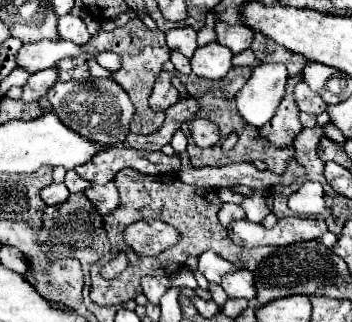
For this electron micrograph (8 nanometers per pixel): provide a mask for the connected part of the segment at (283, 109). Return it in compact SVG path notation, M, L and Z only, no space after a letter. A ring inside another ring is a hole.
M294 76L288 80L286 84L286 96L282 98L274 118L260 128L260 136L274 144L276 148L286 148L292 146L294 138L298 136L298 132L302 130L302 124L298 120L298 110L296 110L296 102L294 102L294 82L298 82L302 76Z

